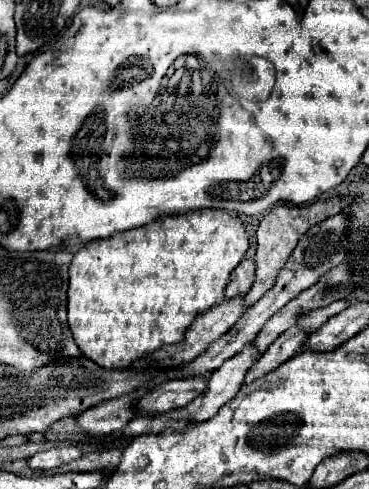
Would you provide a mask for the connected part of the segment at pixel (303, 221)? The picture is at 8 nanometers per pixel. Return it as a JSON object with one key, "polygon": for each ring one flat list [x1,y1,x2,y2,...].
{"polygon":[[333,198,333,200,317,200,309,206,277,206,273,208,269,214,265,214,265,218,259,222,259,228,255,232,257,236,257,274,255,274,255,282,251,286,251,290,245,294,245,308,253,306,275,282,277,272,281,270,281,266,287,262,289,254,293,252,295,244,299,242,299,238,317,222,323,222,335,214,339,214,351,200,349,198]]}

